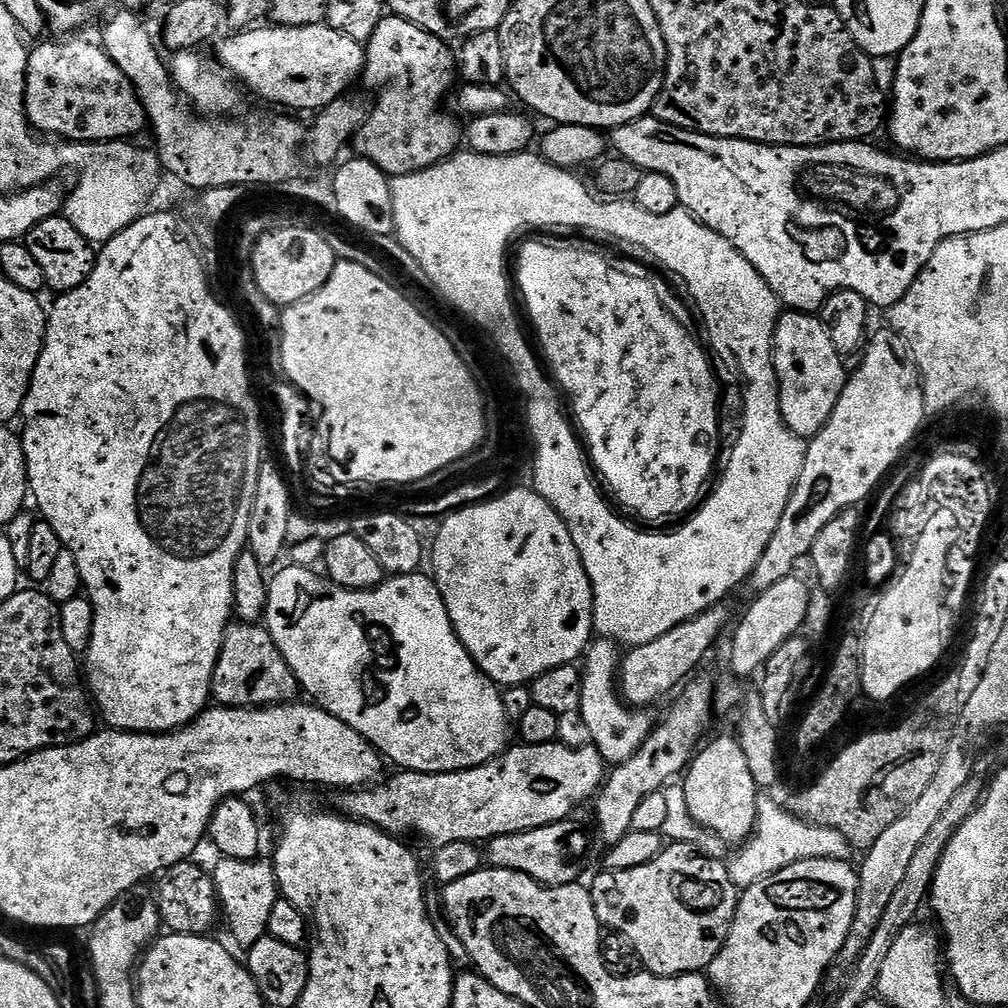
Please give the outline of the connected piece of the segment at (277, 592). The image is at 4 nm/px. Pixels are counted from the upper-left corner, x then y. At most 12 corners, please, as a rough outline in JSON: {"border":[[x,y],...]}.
{"border":[[281,567],[301,689],[409,772],[509,747],[431,575]]}

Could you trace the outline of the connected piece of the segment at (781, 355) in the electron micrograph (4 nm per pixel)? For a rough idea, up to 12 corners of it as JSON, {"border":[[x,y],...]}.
{"border":[[785,311],[772,361],[788,431],[824,429],[846,383],[823,320]]}

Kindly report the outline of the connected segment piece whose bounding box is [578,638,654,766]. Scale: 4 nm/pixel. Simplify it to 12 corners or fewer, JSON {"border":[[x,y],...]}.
{"border":[[593,639],[582,660],[582,706],[605,765],[624,764],[653,730],[620,695],[622,652]]}

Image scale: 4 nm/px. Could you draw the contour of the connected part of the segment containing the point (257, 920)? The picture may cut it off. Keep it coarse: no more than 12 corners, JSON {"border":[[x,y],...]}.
{"border":[[221,859],[226,916],[244,950],[281,899],[273,861]]}

